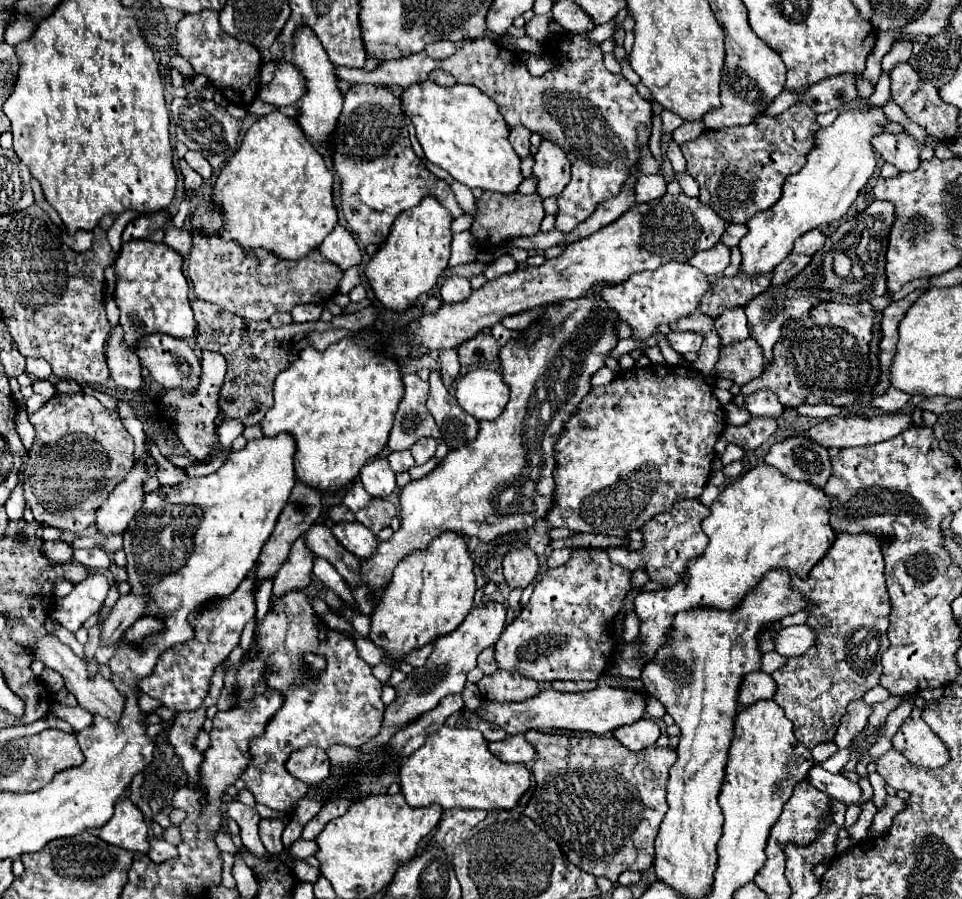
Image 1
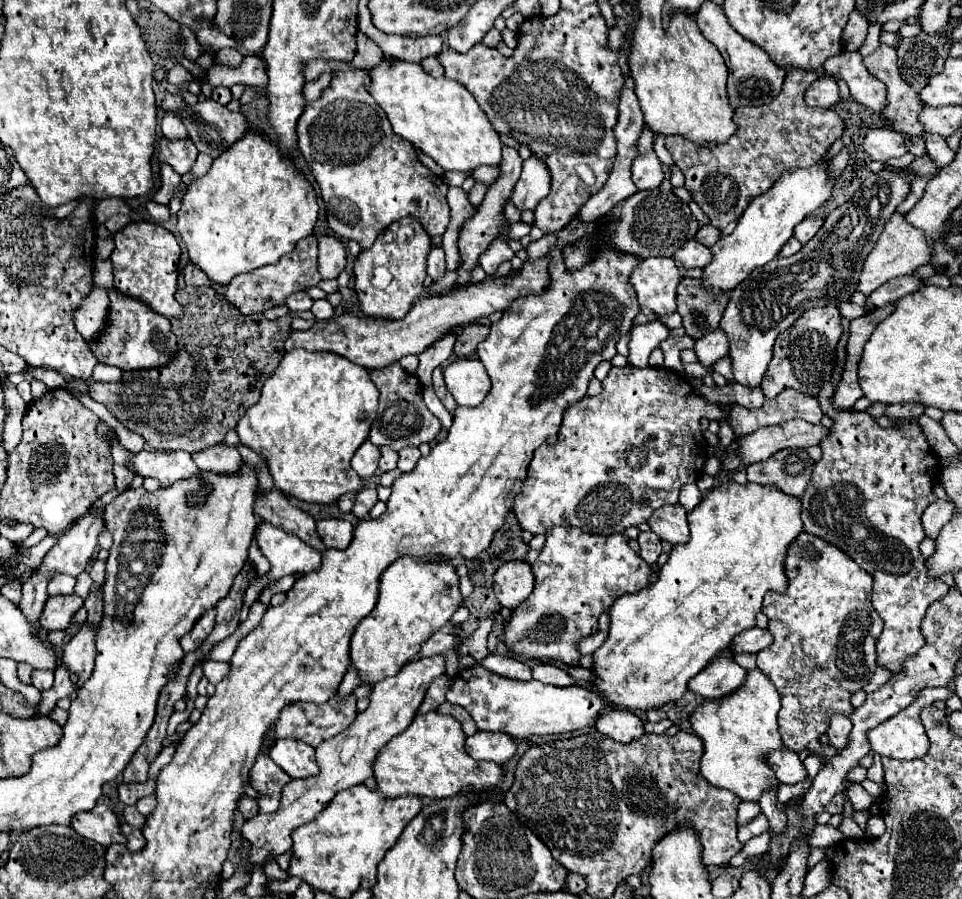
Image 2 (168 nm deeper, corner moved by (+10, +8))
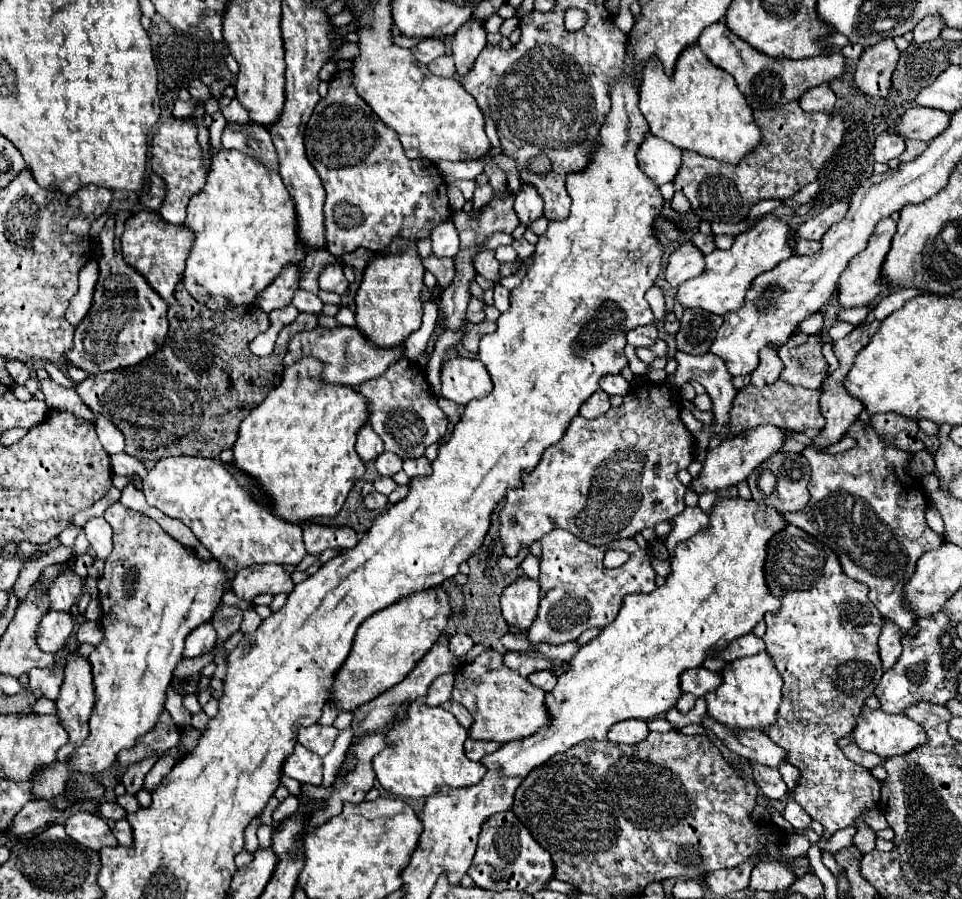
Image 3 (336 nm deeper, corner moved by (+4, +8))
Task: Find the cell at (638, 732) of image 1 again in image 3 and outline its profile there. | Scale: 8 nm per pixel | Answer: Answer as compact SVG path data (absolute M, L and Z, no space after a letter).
M628 719L624 723L616 723L610 727L606 739L612 743L640 743L644 737L648 737L648 727L644 721L638 719Z

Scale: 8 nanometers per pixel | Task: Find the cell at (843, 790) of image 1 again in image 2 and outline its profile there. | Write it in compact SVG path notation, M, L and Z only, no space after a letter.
M774 751L774 755L770 755L770 765L782 783L794 785L808 779L808 771L794 751Z

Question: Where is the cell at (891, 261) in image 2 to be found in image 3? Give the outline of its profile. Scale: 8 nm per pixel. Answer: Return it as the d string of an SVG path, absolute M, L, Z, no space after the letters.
M882 219L874 233L870 235L868 239L868 247L864 251L860 251L846 267L846 271L840 275L838 279L838 303L840 303L840 309L848 309L848 307L862 307L862 305L868 305L876 295L882 293L884 285L880 283L880 267L884 263L884 257L886 257L886 251L890 251L890 241L892 241L892 235L896 233L896 227L894 227L894 221L892 219Z

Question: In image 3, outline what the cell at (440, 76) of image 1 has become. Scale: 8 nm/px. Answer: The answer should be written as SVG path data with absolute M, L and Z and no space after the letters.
M442 55L442 57L434 59L432 63L428 63L428 69L430 69L434 75L440 75L440 77L454 77L454 75L456 75L454 61L452 61L450 55Z

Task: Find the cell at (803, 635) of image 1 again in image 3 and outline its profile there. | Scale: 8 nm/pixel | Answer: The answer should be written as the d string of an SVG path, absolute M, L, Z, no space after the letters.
M752 633L732 641L726 649L722 651L708 651L708 655L712 657L718 657L718 659L726 659L726 661L734 661L734 659L740 659L740 657L748 657L748 655L756 655L764 651L764 641Z

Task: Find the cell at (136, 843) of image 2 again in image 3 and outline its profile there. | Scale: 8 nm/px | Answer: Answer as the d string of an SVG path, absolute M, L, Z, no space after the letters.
M126 819L116 821L112 833L114 833L114 837L118 839L120 845L128 845L128 843L132 843L132 831L130 831L130 829L132 829L132 827L130 827L130 823L128 823Z

